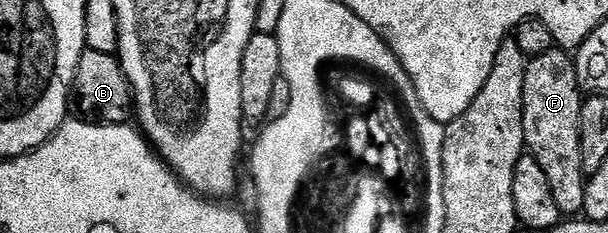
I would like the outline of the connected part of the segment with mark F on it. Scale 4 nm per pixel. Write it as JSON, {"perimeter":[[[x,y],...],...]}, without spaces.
{"perimeter":[[[562,49],[534,56],[525,69],[523,141],[549,181],[560,216],[575,217],[585,205],[587,174],[581,165],[581,109],[584,92],[577,85],[574,58]]]}

